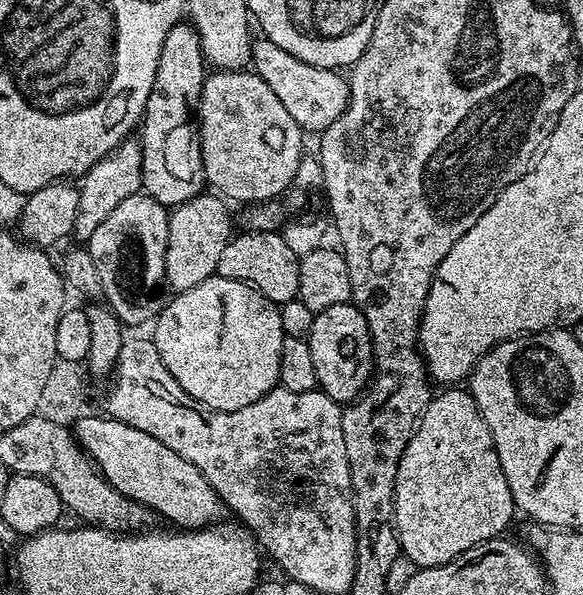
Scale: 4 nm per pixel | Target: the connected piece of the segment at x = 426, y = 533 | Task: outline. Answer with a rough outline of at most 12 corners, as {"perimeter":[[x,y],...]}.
{"perimeter":[[469,390],[439,391],[396,469],[415,568],[499,538],[512,489]]}

